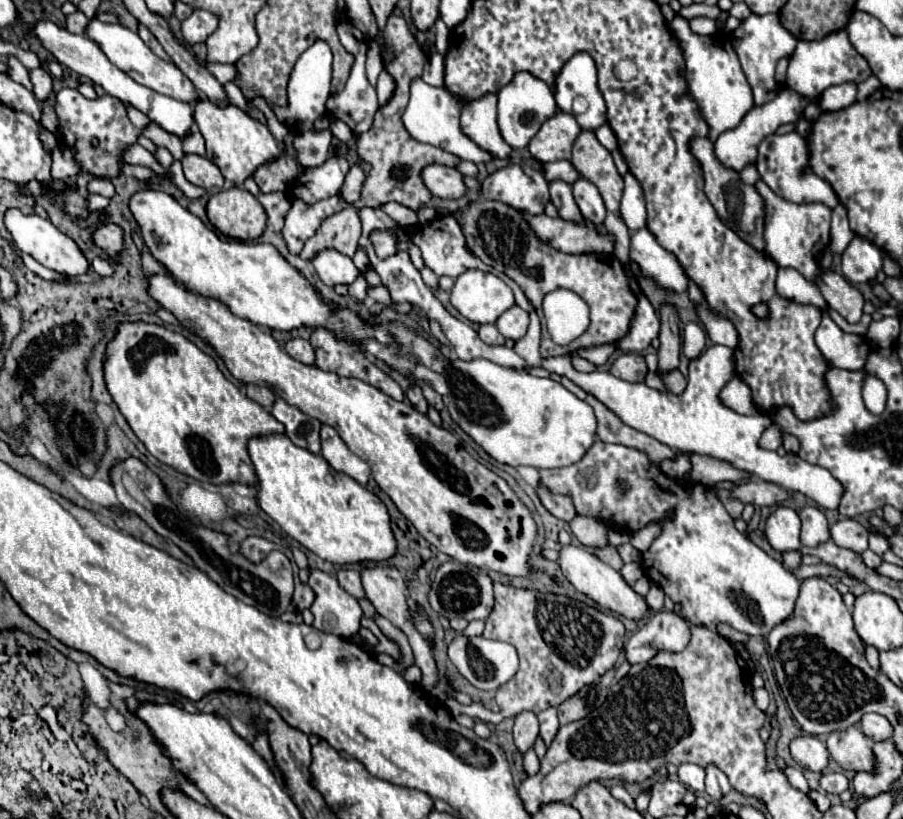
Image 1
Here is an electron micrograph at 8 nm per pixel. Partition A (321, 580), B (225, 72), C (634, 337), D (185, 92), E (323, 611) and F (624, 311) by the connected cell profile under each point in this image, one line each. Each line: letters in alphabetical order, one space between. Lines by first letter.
A E
B
C
D
F

